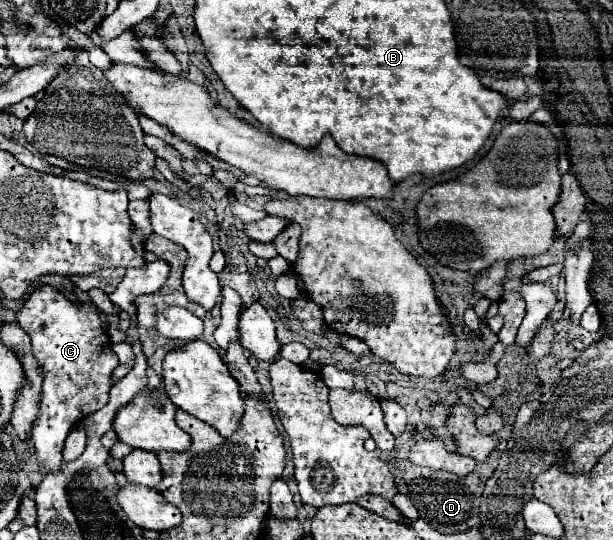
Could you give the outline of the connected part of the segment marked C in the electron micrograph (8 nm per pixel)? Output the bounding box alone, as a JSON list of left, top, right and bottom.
[17,284,117,474]

